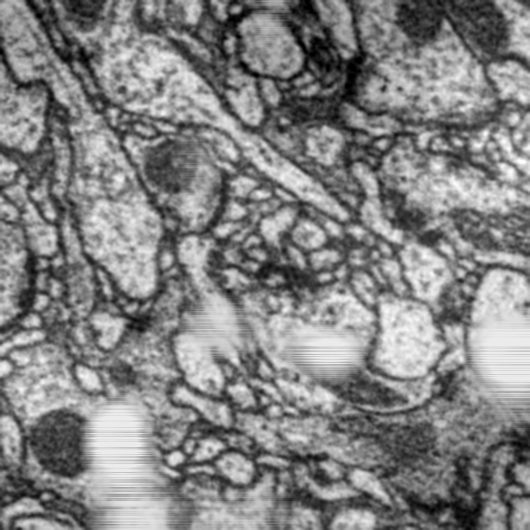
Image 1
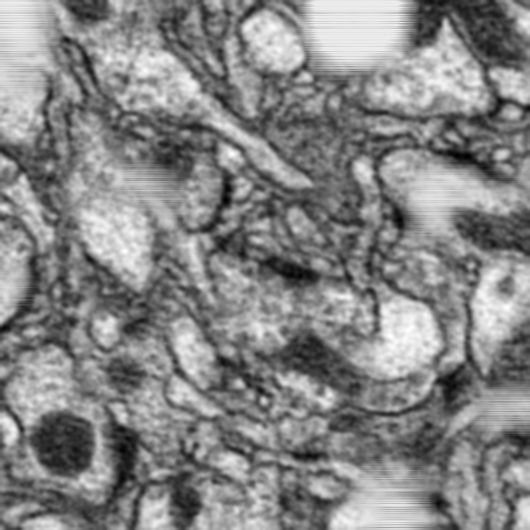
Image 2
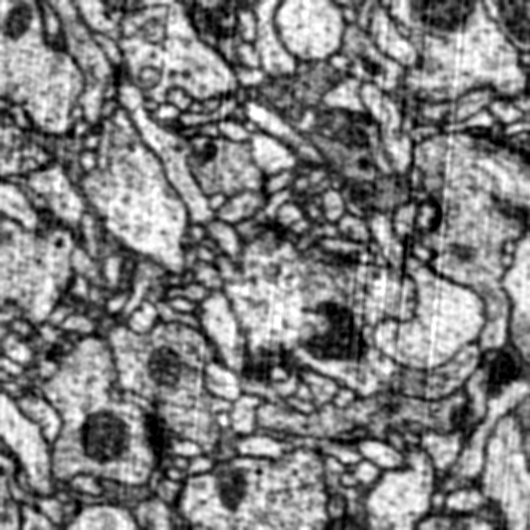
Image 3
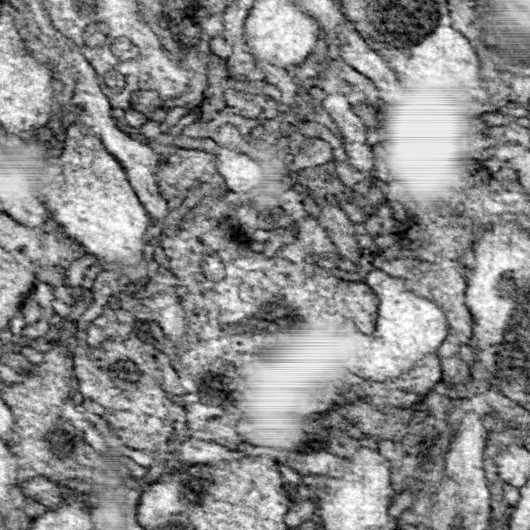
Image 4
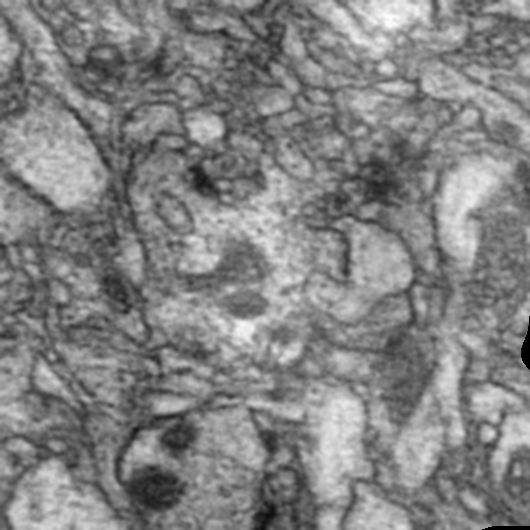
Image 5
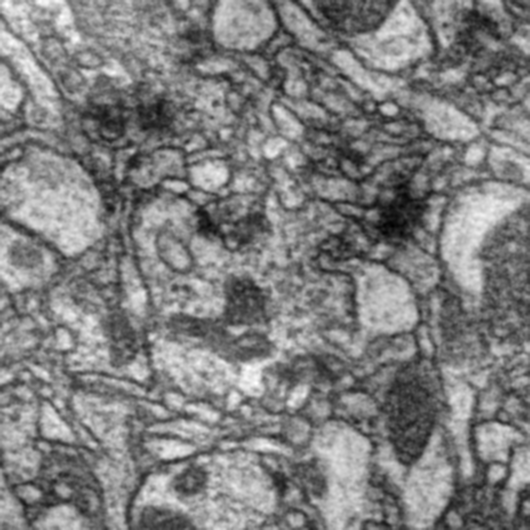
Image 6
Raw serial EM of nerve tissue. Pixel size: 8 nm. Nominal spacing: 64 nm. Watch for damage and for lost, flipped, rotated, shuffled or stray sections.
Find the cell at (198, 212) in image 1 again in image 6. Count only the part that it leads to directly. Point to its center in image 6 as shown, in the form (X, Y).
(165, 163)

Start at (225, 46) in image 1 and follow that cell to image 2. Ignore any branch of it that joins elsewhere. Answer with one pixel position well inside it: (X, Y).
(246, 85)

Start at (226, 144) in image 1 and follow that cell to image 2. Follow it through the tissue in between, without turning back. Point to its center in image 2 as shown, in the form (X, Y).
(230, 158)

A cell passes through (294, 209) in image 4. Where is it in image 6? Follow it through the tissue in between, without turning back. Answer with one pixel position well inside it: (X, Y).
(243, 183)

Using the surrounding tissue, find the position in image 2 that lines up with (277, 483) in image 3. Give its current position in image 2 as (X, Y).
(234, 494)

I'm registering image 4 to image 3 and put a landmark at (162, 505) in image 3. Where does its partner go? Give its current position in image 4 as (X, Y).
(119, 513)

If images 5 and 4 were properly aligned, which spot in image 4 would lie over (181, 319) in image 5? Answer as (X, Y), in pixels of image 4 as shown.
(209, 366)

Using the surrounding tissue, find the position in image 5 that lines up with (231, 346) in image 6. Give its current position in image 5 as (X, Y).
(225, 302)

